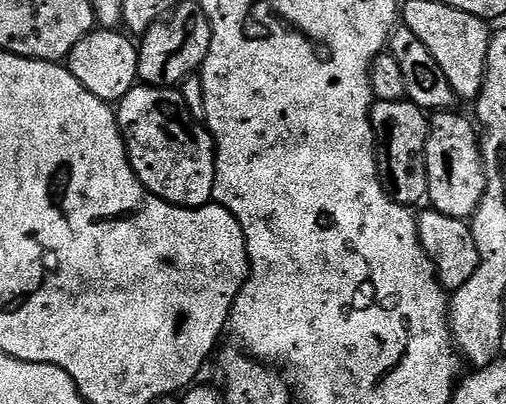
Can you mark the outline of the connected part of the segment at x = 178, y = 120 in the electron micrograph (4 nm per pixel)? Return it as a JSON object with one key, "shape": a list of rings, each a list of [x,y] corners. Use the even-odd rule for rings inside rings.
{"shape":[[[137,84],[132,87],[130,93],[125,98],[120,99],[118,103],[118,117],[120,119],[121,127],[128,128],[132,126],[132,135],[127,135],[126,141],[128,144],[128,159],[132,162],[132,168],[140,181],[149,188],[155,188],[160,197],[165,198],[168,202],[173,202],[176,206],[207,206],[213,201],[214,191],[216,189],[216,140],[211,129],[203,130],[200,127],[201,123],[192,117],[191,112],[188,111],[188,105],[184,102],[183,93],[176,88],[165,88],[160,84]]]}

